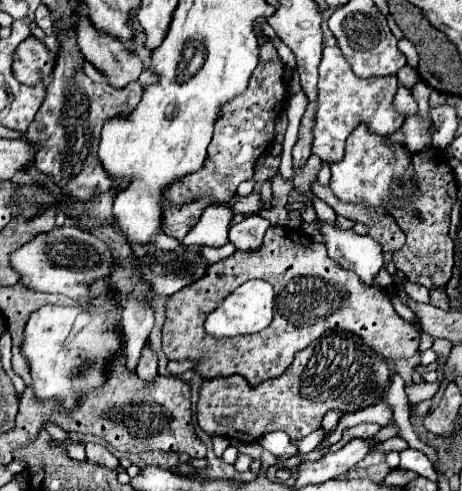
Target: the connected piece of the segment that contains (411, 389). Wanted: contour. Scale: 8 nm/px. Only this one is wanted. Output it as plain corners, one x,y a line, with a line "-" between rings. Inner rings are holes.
438,381
432,383
421,383
415,384
414,382
410,382
410,384
406,384
406,396
408,396
408,402
410,404
418,404
418,402
422,402
422,400
428,400
428,398
432,398
436,392
438,392
440,383

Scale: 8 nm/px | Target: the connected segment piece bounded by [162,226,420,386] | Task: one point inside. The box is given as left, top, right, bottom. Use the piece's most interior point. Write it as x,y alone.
312,294

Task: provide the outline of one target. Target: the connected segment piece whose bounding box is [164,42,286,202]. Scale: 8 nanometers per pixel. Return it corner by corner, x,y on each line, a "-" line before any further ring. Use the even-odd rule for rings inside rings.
268,42
260,46
260,60
250,76
248,88
220,108
220,114
214,122
214,136
208,146
208,154
202,168
172,182
164,190
164,198
170,202
182,202
182,200
198,200
198,196
218,196
218,200
222,200
222,196
230,196
230,192
236,192
240,182
250,180
254,176
256,160
272,144
274,122
284,112
284,102
286,102
284,64
276,48

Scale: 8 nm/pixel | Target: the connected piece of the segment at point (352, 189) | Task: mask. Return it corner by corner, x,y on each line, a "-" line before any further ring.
358,126
350,138
346,140
346,156
342,162
338,164
332,164
332,180
330,180
330,188
334,190
334,194
340,198
340,200
346,200
346,202
366,202
370,206
382,206
382,200
390,194
390,184
394,180
402,182
404,188
406,188
406,194
412,196
414,194
414,184
412,184
412,168
410,168
410,160
412,160
412,154
396,144
396,146
390,146
386,142
388,138
386,136
374,136
370,132
366,132
366,126

